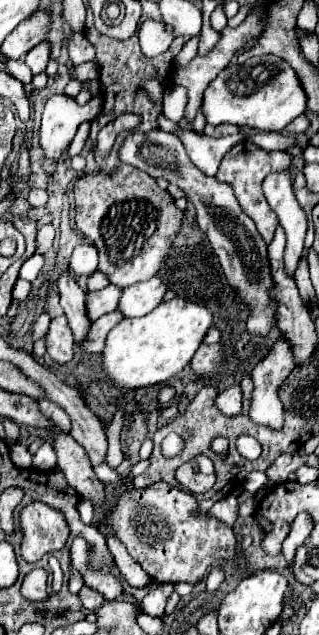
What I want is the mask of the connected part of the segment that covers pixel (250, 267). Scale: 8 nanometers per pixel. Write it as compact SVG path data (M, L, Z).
M150 130L150 132L136 132L130 134L124 144L120 146L120 158L124 164L132 164L150 176L166 178L170 184L176 184L188 198L188 202L196 208L196 220L202 232L208 236L222 270L228 278L228 284L234 288L236 296L242 304L250 308L250 316L246 320L246 328L252 336L268 336L272 328L276 328L276 310L278 302L272 298L272 270L268 260L268 246L264 238L258 234L256 224L246 216L234 196L234 190L226 182L218 182L212 176L200 172L192 160L186 156L182 142L164 130Z

